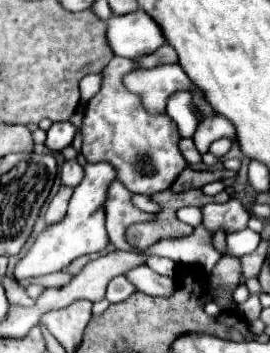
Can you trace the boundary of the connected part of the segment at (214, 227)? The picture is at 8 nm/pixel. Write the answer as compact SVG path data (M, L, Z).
M237 198L227 200L225 204L205 204L201 208L203 212L203 226L215 234L215 232L239 232L247 228L249 222L249 212L243 208L243 204Z

